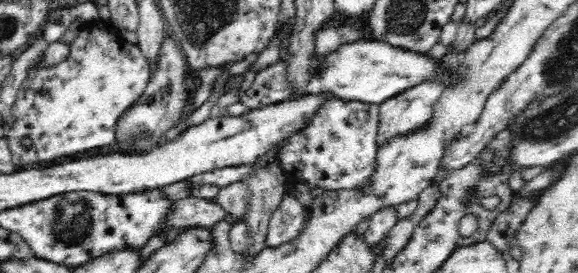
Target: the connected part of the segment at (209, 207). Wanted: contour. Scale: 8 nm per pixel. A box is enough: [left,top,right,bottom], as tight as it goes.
[166,195,230,229]

